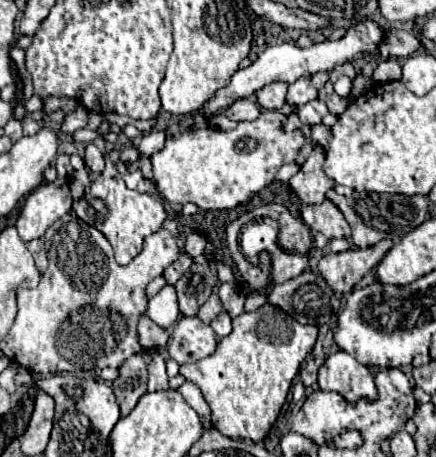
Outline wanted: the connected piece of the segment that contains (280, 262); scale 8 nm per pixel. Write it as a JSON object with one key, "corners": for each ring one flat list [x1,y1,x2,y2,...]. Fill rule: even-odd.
{"corners":[[273,243,269,249,273,265,271,265,271,285,285,283,287,279,297,277,307,267,307,257,299,253,287,253,279,245]]}

